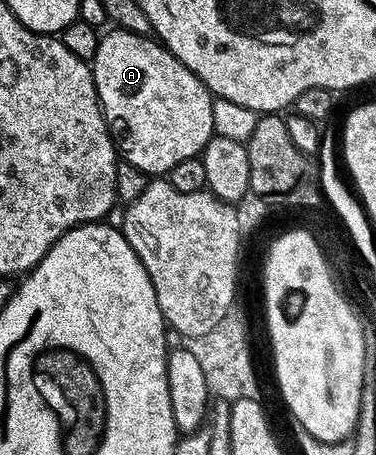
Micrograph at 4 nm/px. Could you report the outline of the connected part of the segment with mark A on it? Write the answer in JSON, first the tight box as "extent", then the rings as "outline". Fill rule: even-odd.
{"extent":[92,28,215,175],"outline":[[[111,28],[111,33],[103,32],[98,39],[98,50],[92,62],[92,72],[94,74],[94,86],[98,92],[98,102],[102,104],[102,113],[106,117],[106,126],[110,128],[110,132],[116,142],[116,148],[120,154],[121,160],[131,165],[132,168],[139,169],[145,175],[166,175],[170,170],[180,164],[182,160],[197,158],[201,154],[202,149],[210,142],[211,137],[215,136],[213,125],[213,107],[215,98],[207,89],[195,73],[188,71],[188,67],[184,67],[184,63],[180,63],[180,59],[176,59],[176,55],[172,55],[165,45],[159,43],[153,36],[142,36],[136,33],[130,33],[126,29]]]}

